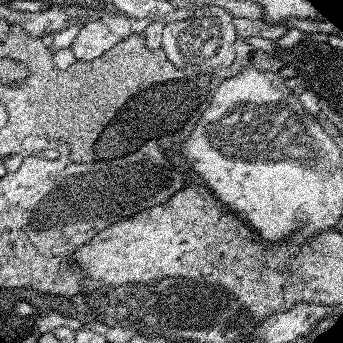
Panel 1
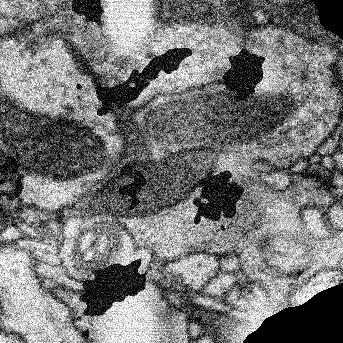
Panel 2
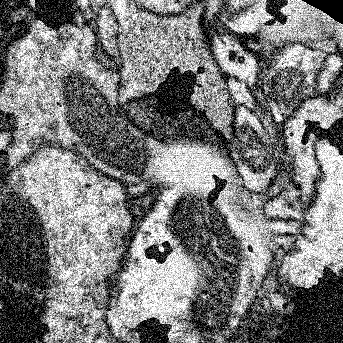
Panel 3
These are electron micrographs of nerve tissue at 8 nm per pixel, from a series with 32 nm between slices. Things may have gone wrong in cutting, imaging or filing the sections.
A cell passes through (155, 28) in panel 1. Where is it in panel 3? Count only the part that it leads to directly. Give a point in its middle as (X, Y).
(238, 93)

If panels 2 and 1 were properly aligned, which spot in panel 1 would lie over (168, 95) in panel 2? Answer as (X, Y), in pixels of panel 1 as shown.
(156, 207)

